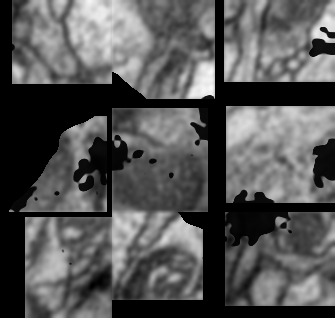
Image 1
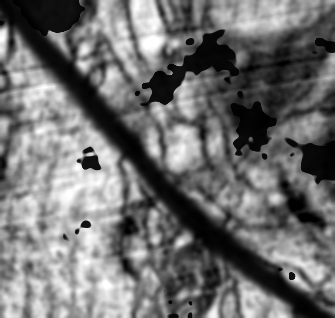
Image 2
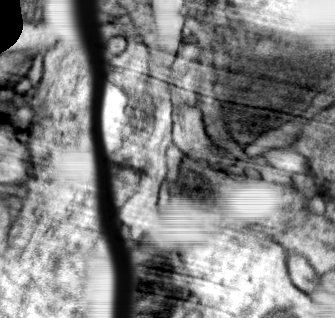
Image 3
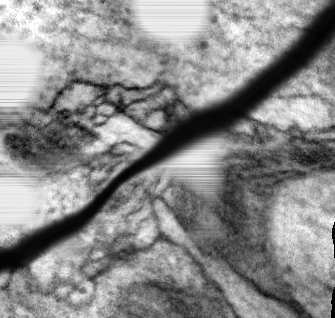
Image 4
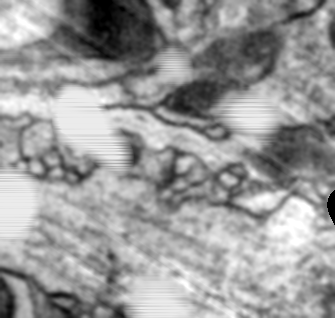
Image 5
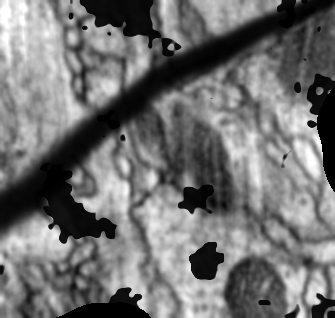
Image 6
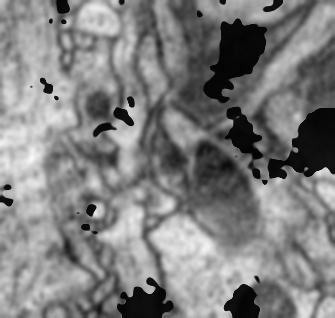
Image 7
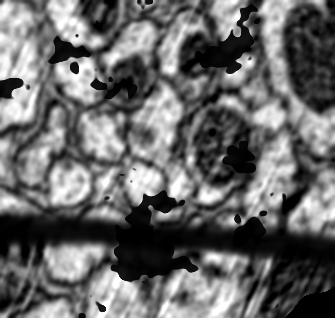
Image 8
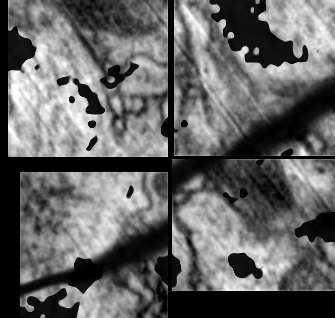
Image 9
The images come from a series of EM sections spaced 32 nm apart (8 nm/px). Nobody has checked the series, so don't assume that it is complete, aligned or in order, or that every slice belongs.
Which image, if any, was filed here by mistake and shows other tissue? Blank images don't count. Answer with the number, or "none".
8

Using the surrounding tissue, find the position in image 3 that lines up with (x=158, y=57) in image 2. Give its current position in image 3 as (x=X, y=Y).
(x=175, y=37)

